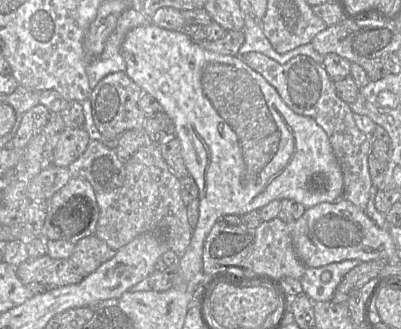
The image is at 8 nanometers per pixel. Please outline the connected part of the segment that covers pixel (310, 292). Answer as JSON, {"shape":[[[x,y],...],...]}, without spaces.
{"shape":[[[345,260],[318,268],[306,267],[300,278],[304,294],[312,302],[332,300],[343,277],[360,263],[360,260]]]}

